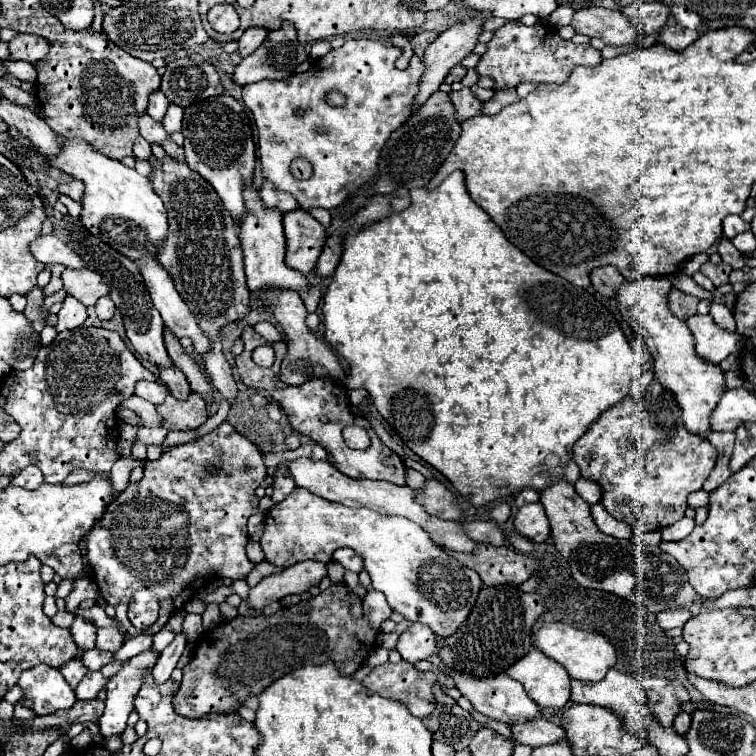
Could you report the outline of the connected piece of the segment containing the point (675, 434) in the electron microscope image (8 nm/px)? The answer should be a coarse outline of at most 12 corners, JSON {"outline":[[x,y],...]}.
{"outline":[[653,380],[573,446],[633,534],[685,516],[717,462]]}

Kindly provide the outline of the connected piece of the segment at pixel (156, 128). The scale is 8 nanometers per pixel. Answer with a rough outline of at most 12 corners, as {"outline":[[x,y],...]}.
{"outline":[[141,114],[139,132],[149,144],[163,144],[169,134]]}

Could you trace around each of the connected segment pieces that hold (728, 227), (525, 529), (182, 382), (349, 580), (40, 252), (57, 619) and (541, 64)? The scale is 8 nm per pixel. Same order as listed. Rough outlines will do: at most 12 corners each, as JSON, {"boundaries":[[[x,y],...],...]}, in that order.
{"boundaries":[[[741,216],[723,220],[723,236],[729,240],[745,230],[749,222]],[[539,502],[521,506],[513,524],[531,542],[551,534]],[[159,366],[159,380],[175,398],[189,394],[185,374],[175,366]],[[345,572],[345,584],[361,596],[365,596],[367,588],[359,584],[357,574]],[[53,234],[39,236],[31,254],[43,264],[83,266]],[[57,612],[51,618],[55,626],[69,628],[75,612]],[[507,20],[477,64],[495,90],[563,84],[599,50]]]}

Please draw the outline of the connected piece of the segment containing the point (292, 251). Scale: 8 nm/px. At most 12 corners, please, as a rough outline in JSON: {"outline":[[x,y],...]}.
{"outline":[[309,212],[283,216],[287,266],[309,274],[325,228]]}

